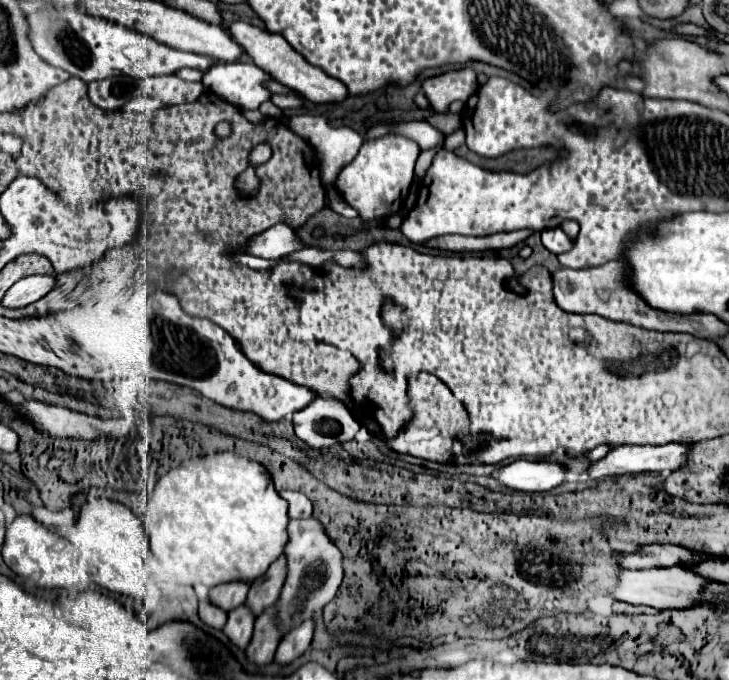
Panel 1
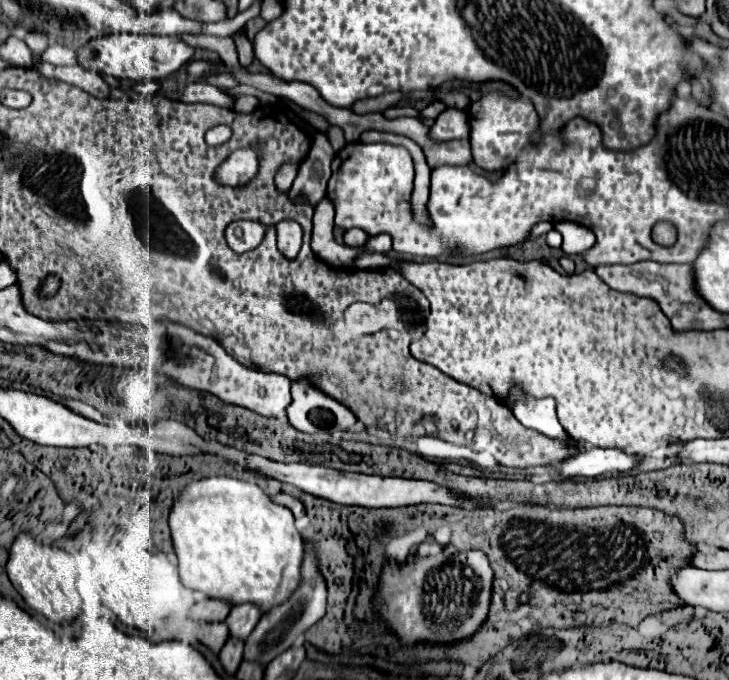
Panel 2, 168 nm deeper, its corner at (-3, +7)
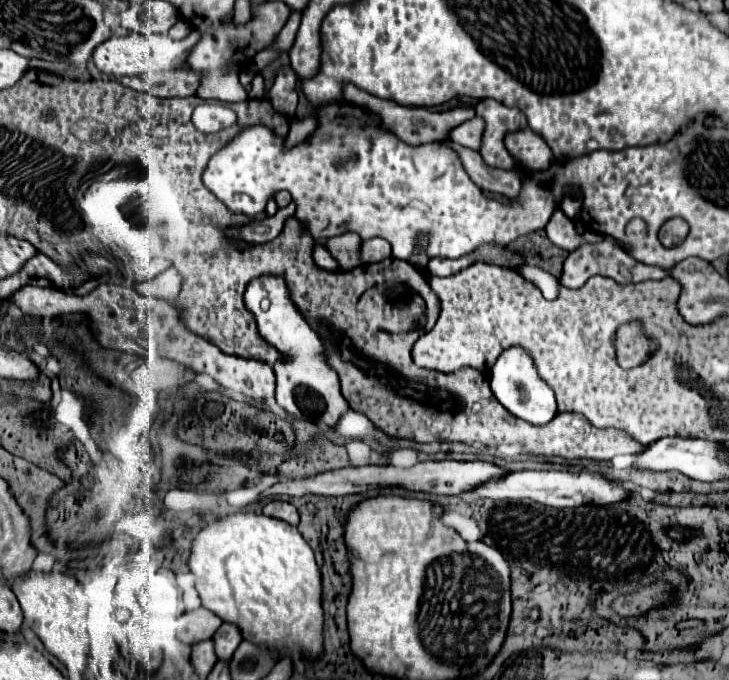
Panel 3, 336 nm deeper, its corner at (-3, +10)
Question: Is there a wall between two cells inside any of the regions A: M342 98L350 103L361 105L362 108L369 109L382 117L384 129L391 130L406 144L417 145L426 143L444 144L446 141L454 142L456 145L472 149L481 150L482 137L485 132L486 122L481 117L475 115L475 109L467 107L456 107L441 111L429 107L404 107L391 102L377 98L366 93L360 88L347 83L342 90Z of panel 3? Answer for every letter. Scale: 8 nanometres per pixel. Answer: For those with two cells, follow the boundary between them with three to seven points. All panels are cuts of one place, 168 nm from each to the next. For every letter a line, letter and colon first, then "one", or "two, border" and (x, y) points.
A: two, border (475, 117), (454, 127), (448, 134), (451, 140)

